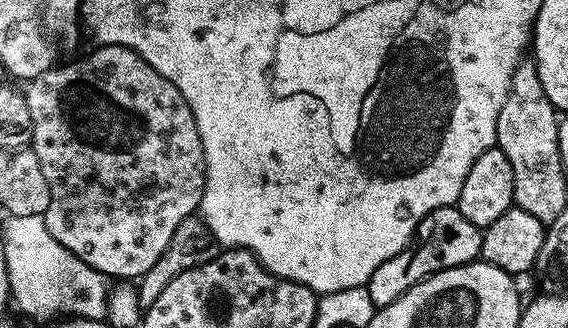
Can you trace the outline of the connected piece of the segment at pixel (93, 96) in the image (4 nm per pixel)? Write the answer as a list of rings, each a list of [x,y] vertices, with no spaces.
[[[109,45],[95,46],[91,55],[78,59],[75,63],[66,63],[50,67],[40,77],[29,80],[25,84],[24,94],[28,103],[28,117],[32,121],[29,146],[32,148],[36,161],[40,161],[40,170],[44,172],[44,181],[48,187],[48,205],[45,213],[48,233],[64,245],[76,257],[80,257],[92,269],[116,281],[137,281],[142,278],[156,261],[160,261],[160,253],[168,249],[168,241],[172,241],[172,233],[176,233],[176,225],[199,210],[202,202],[202,190],[206,184],[206,162],[204,149],[200,141],[200,133],[196,129],[196,121],[192,117],[192,109],[180,97],[180,89],[168,81],[168,77],[160,77],[156,69],[146,64],[136,52],[127,47]]]

